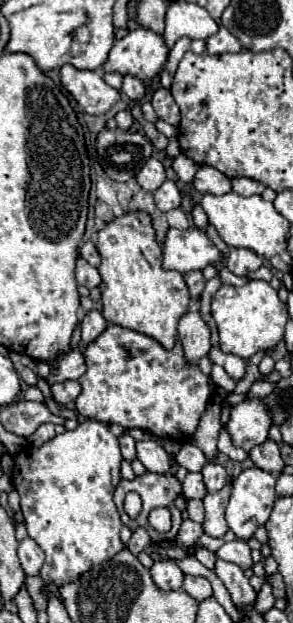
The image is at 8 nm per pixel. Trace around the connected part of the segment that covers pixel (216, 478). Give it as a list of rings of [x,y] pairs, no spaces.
[[[207,462],[207,464],[203,466],[201,474],[203,474],[203,478],[205,478],[205,486],[207,486],[209,492],[221,490],[221,488],[227,484],[227,478],[229,478],[227,472],[225,472],[225,468],[223,468],[221,464],[217,464],[217,462]]]

